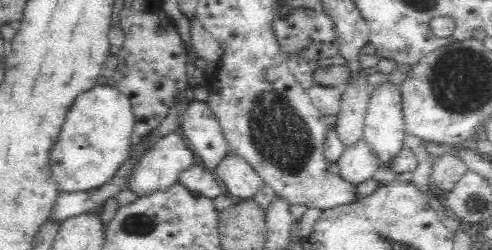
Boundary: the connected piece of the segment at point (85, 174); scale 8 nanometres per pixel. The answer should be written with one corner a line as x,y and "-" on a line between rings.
111,82
79,93
61,125
51,153
51,169
61,192
89,191
109,183
132,153
134,125
130,99

